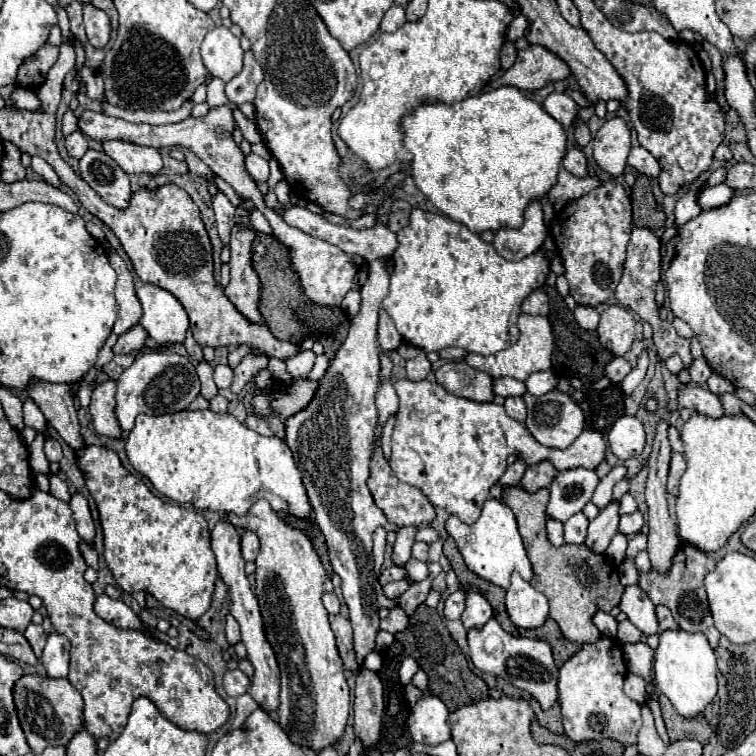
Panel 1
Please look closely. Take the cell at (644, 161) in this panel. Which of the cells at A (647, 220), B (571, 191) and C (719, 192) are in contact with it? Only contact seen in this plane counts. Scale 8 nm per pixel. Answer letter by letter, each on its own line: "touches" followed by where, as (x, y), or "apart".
A: touches (645, 175)
B: apart
C: apart

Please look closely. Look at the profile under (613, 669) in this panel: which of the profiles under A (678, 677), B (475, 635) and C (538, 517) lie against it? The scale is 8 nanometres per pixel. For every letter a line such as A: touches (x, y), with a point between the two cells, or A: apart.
A: apart
B: touches (557, 685)
C: touches (592, 642)

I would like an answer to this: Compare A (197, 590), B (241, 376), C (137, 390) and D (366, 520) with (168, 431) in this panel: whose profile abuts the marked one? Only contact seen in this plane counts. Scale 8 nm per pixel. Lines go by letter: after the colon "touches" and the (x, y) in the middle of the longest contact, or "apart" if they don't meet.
A: touches (186, 505)
B: apart
C: touches (153, 414)
D: touches (300, 475)

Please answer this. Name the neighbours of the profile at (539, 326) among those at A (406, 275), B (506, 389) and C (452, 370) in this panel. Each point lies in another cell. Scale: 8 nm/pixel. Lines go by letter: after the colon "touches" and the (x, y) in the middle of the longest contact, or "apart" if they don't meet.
A: touches (501, 349)
B: touches (510, 377)
C: touches (478, 369)

